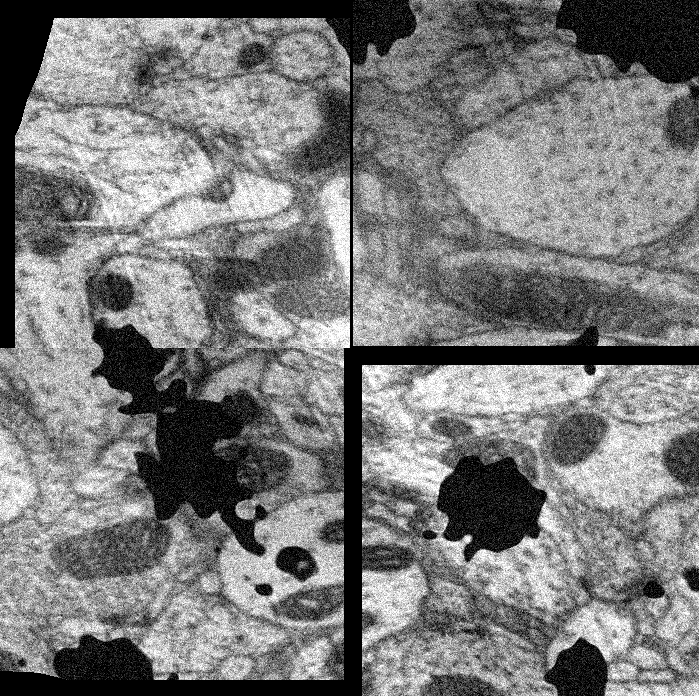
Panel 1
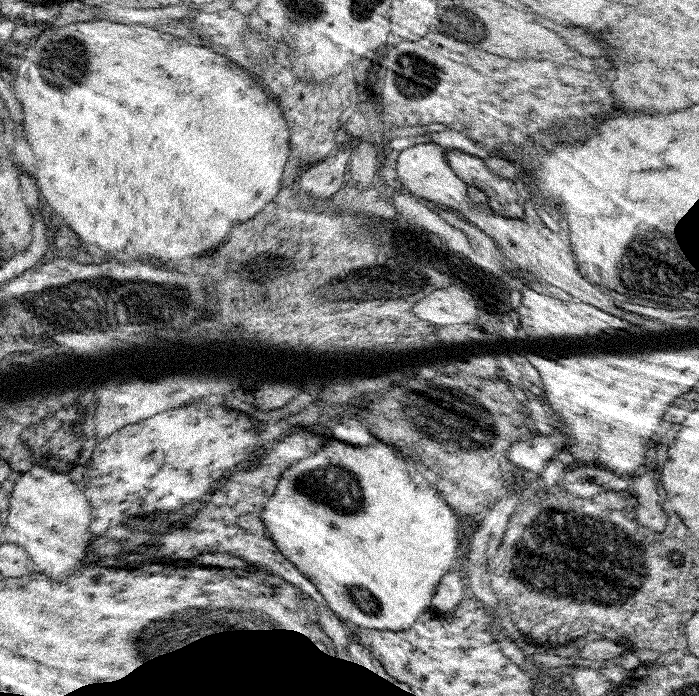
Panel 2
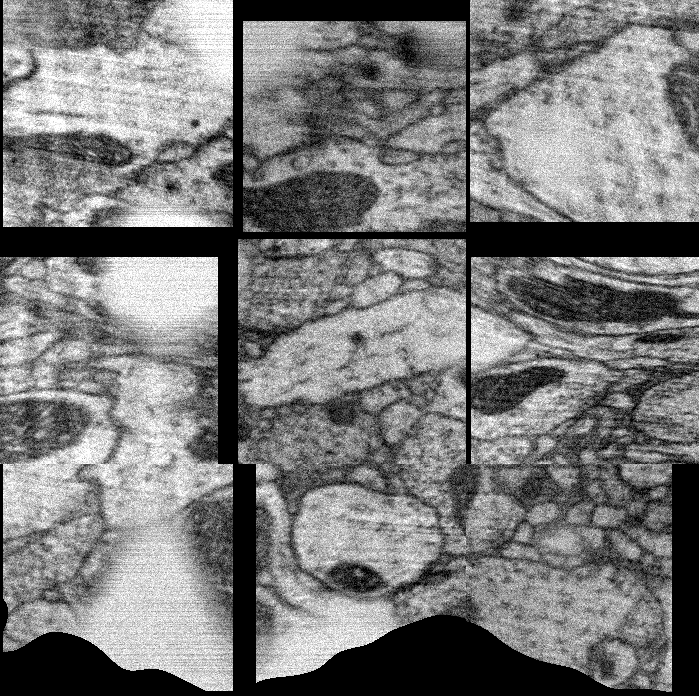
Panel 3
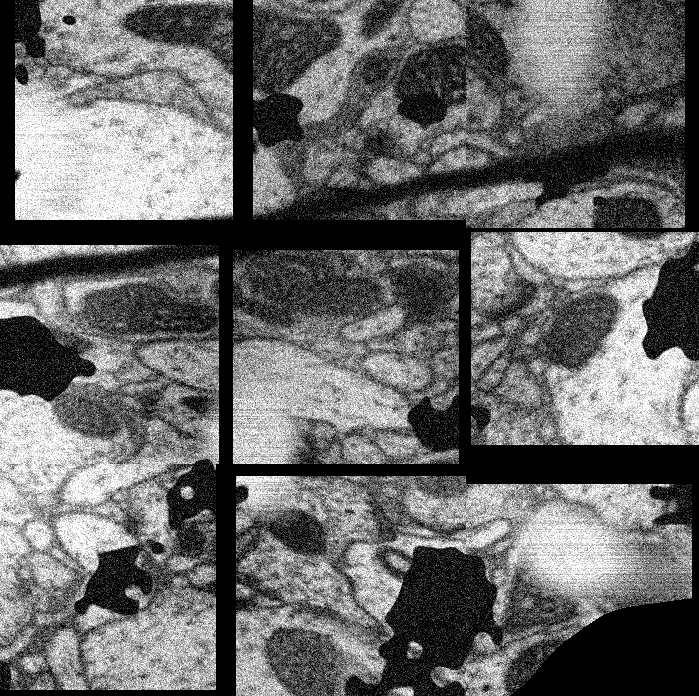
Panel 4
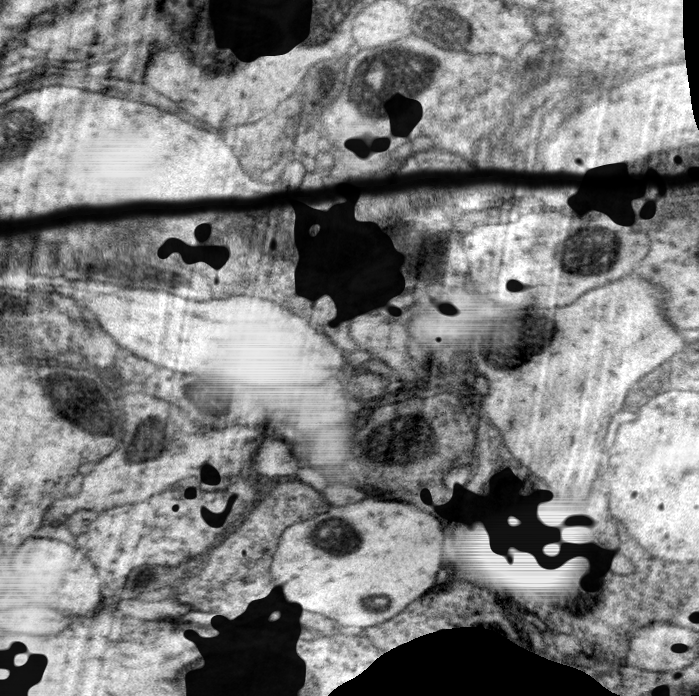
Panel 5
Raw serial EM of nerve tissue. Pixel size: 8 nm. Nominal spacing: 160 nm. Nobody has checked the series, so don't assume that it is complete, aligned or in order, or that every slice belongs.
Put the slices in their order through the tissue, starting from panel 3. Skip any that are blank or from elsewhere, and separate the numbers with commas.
3, 4, 5, 2, 1

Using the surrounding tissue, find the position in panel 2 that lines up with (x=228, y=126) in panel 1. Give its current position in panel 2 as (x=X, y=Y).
(x=480, y=105)

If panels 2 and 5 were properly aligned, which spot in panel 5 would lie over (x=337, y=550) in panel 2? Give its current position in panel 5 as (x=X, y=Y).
(x=332, y=582)

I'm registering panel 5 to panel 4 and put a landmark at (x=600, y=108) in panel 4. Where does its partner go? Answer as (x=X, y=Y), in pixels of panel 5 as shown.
(x=584, y=81)

